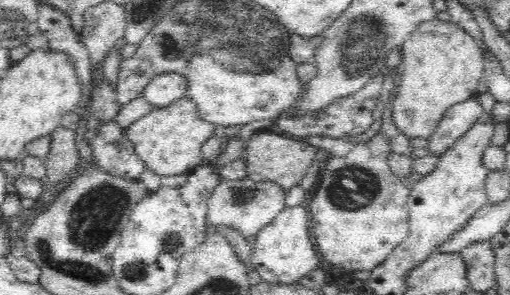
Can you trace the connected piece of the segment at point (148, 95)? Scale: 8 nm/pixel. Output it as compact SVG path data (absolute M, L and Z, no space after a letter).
M175 72L154 76L144 88L143 96L155 108L166 107L175 100L185 97L187 77Z

